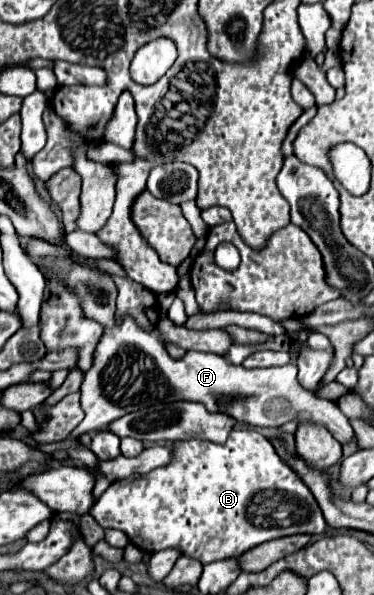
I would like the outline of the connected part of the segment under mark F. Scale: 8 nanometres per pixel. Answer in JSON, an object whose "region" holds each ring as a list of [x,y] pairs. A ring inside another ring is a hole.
{"region":[[[69,256],[47,262],[45,266],[43,260],[39,260],[37,268],[41,272],[47,268],[53,272],[63,272],[67,286],[77,288],[75,292],[79,292],[79,298],[83,300],[83,316],[103,324],[103,336],[97,344],[95,360],[81,384],[81,408],[85,418],[79,428],[75,428],[77,432],[71,434],[72,439],[83,432],[97,432],[101,428],[105,430],[119,416],[147,408],[151,404],[191,400],[201,402],[209,412],[223,412],[237,422],[257,426],[281,426],[293,418],[299,422],[315,420],[329,426],[331,434],[339,442],[355,442],[355,432],[339,406],[331,400],[317,398],[311,390],[305,390],[297,382],[297,366],[287,364],[277,368],[249,370],[227,362],[223,356],[203,352],[185,352],[183,358],[175,360],[165,350],[165,342],[157,328],[147,332],[139,328],[129,316],[123,316],[121,324],[117,324],[117,288],[107,272],[99,268],[87,268]]]}

